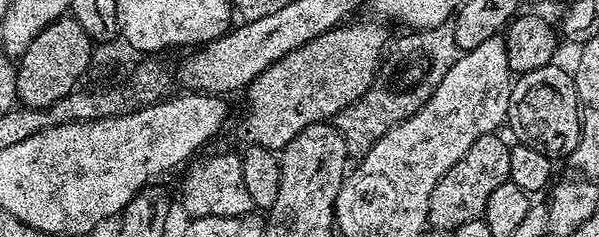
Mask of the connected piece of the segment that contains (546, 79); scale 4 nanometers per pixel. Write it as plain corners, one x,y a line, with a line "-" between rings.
552,62
537,70
529,70
512,83
507,124
515,131
514,139
518,143
552,158
567,158
573,150
577,150
581,134
579,99
574,75
557,65

